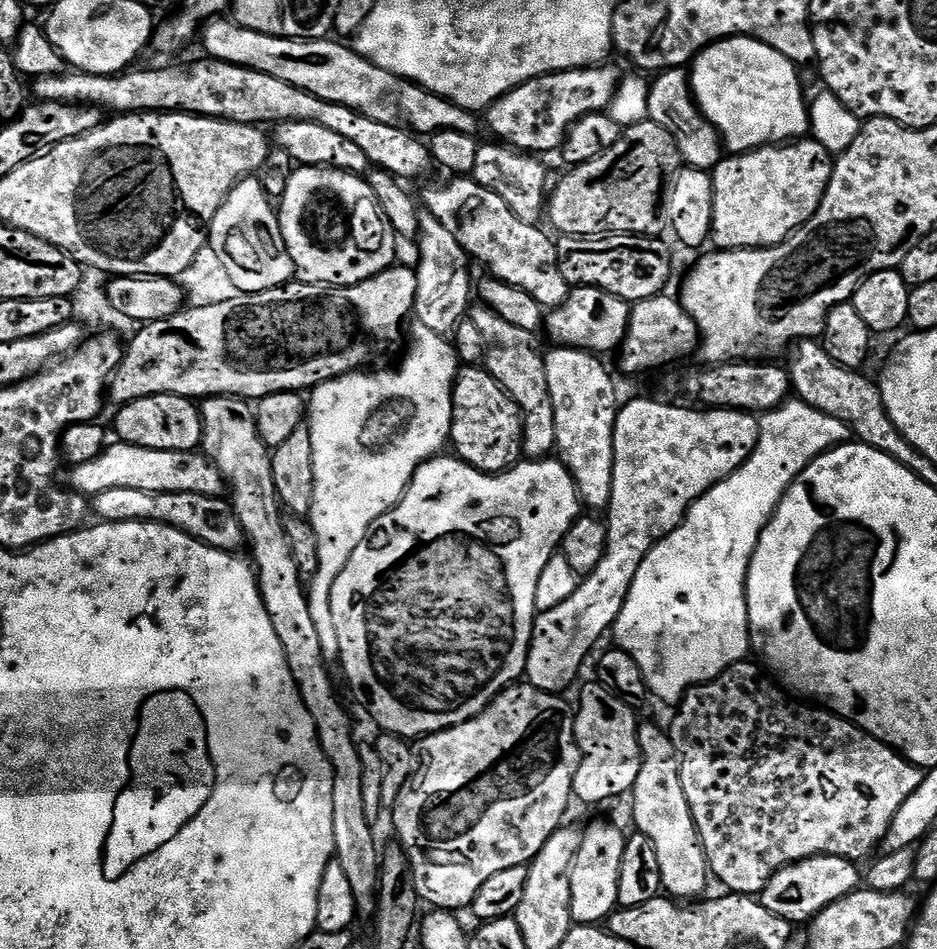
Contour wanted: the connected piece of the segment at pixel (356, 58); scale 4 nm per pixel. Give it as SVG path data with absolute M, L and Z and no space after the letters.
M232 18L209 20L202 29L202 40L203 36L204 48L208 51L205 53L211 59L282 78L282 82L290 82L290 86L298 90L306 90L328 104L352 108L361 116L397 126L405 124L413 133L424 138L431 138L442 131L457 131L458 134L473 137L477 135L477 113L468 112L454 101L426 91L420 84L374 66L374 62L358 55L355 47L348 45L347 48L344 45L347 43L339 39L284 40L281 36L243 28Z

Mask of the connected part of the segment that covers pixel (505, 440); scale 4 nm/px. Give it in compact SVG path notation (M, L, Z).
M464 366L452 385L451 447L455 455L479 472L507 472L521 463L524 451L524 418L520 407L504 393L500 383L480 366Z

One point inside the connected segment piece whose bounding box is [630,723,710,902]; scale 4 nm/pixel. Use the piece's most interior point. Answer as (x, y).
(659, 805)

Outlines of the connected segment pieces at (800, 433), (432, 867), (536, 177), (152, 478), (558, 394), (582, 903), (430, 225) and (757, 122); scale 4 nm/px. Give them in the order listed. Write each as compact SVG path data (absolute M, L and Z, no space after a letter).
M785 402L779 408L774 409L774 411L763 413L759 417L760 437L748 461L737 472L731 472L721 484L715 484L704 496L698 497L692 503L692 507L689 508L688 515L685 516L683 522L670 535L659 540L650 550L650 554L646 554L642 566L638 566L638 574L630 586L630 594L626 598L626 602L616 619L614 625L614 636L616 632L615 647L621 648L626 654L630 654L630 658L634 658L634 662L638 662L638 670L642 670L644 680L648 684L649 693L653 697L657 696L658 699L672 704L671 706L679 705L690 688L696 687L697 684L704 684L707 680L715 680L725 670L734 664L741 663L747 657L744 655L747 654L748 648L750 649L750 633L748 630L748 567L752 561L754 550L760 541L760 535L764 533L764 527L772 520L772 515L776 512L776 507L780 504L780 499L788 491L789 486L822 453L828 451L829 448L845 443L849 439L849 427L842 421L839 421L838 418L828 417L826 414L820 413L818 409L811 408L808 404L801 402L792 403Z
M517 682L511 688L505 688L486 710L482 710L482 714L478 714L453 728L423 737L424 757L421 760L419 757L412 775L402 786L402 790L391 808L392 824L396 827L397 837L395 836L395 839L407 854L408 861L412 863L414 886L425 905L432 904L428 906L436 910L467 909L478 894L478 890L482 890L482 885L489 878L494 878L494 874L499 874L501 870L510 870L510 866L531 864L532 859L538 854L538 850L542 850L542 846L546 846L548 839L565 823L564 815L568 812L568 803L573 803L574 800L572 783L580 765L581 754L580 748L576 745L574 712L571 707L568 709L564 698L563 695L554 692L543 692L542 689L535 688L530 683Z
M481 143L477 150L474 168L471 172L471 179L476 180L486 190L491 190L510 206L518 218L527 224L539 225L540 215L546 212L546 197L550 192L550 180L548 184L548 172L539 164L537 157L532 154L517 154L513 149L499 143Z
M112 442L98 454L98 458L85 464L77 464L71 471L71 491L79 492L85 498L97 496L102 490L119 488L147 492L193 492L217 498L223 497L226 492L222 474L212 465L212 461L199 451L146 450L142 446Z
M553 347L544 357L546 382L554 402L556 452L574 478L581 501L589 509L607 509L612 497L614 474L614 426L616 425L616 384L599 355L582 348Z
M592 824L581 835L580 849L572 863L572 918L577 925L599 925L607 921L610 913L616 911L618 905L618 878L622 870L622 854L624 853L625 833L620 833L612 824Z
M427 210L420 212L419 244L420 264L415 265L418 294L414 316L422 326L434 330L434 334L448 336L455 333L470 308L468 295L474 292L474 280L472 284L468 277L470 257L462 250L458 238L454 238L454 234L450 234L450 230L446 230L446 226L442 226L442 222L438 222L438 218Z
M729 36L726 40L719 40L718 43L712 44L709 48L703 48L690 64L692 94L696 98L696 107L700 109L700 115L705 116L716 127L725 149L732 154L754 152L758 148L767 148L769 146L780 146L785 142L795 142L809 135L809 105L806 103L806 98L804 102L804 88L800 85L800 76L796 72L799 72L797 65L791 64L785 56L778 54L778 50L766 46L761 40L754 39L753 36Z

